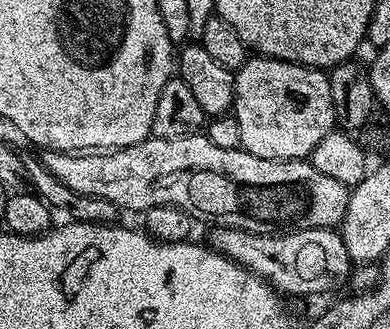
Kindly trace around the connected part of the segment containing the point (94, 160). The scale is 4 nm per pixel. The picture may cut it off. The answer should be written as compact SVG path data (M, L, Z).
M204 133L175 137L174 139L150 137L139 141L135 145L112 149L90 149L80 153L42 150L39 158L52 176L56 177L58 181L63 181L63 185L67 185L67 189L75 189L75 193L87 193L87 197L107 197L107 201L111 201L122 212L137 211L137 213L143 213L155 205L171 205L172 207L181 207L197 217L206 215L209 219L217 219L213 221L219 221L222 227L238 227L244 231L259 233L260 235L275 235L283 231L302 231L303 229L319 229L320 227L336 228L344 221L344 214L347 213L351 192L350 188L343 186L339 181L334 181L332 177L326 177L324 173L319 173L319 169L315 169L305 159L264 159L263 157L255 157L251 152L244 149L219 149L215 145L211 145L211 141Z

